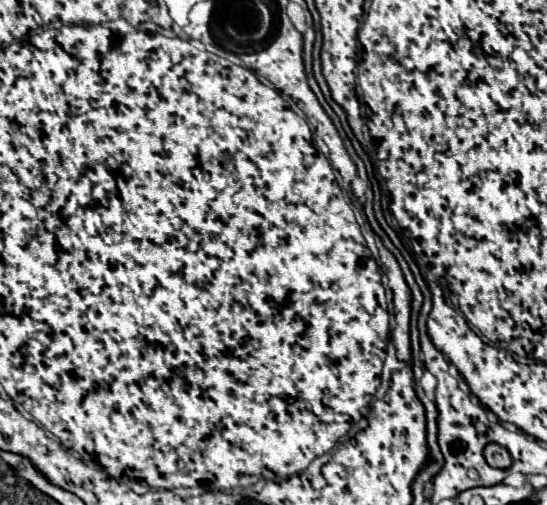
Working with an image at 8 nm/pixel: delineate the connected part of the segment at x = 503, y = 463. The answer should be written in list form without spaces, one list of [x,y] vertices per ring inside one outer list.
[[[491,442],[491,444],[487,444],[487,446],[483,448],[483,456],[485,456],[487,464],[493,466],[493,468],[505,470],[505,468],[511,466],[511,456],[507,454],[507,450],[505,450],[503,446],[499,446],[499,444],[495,444],[495,442]]]

